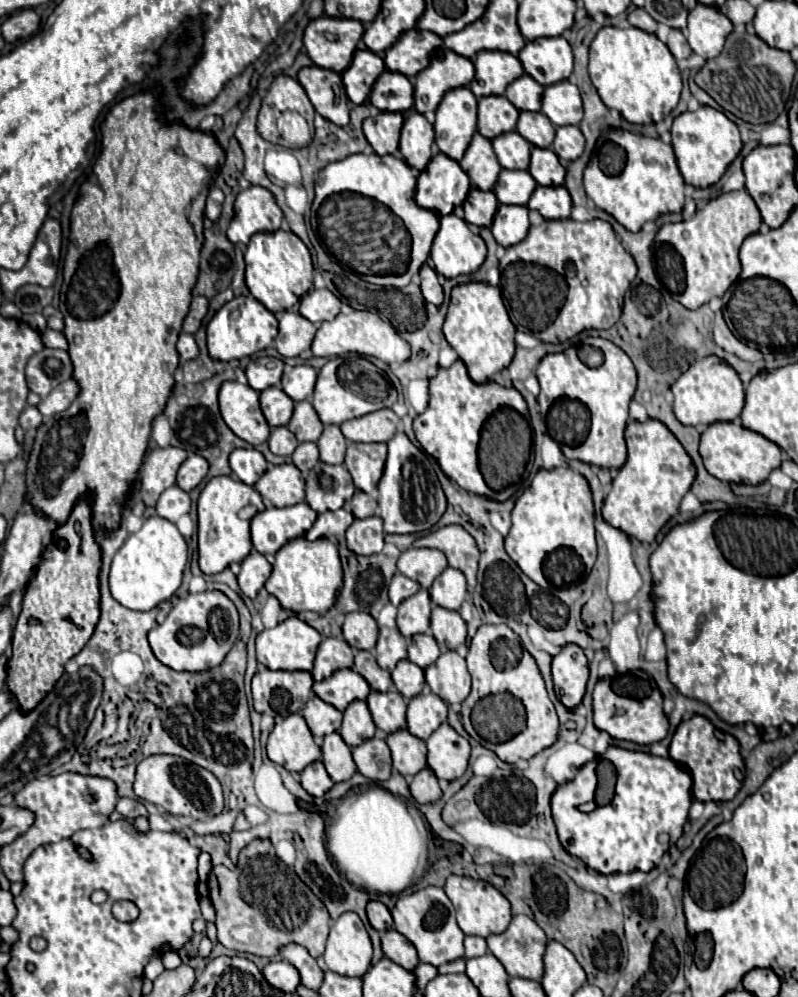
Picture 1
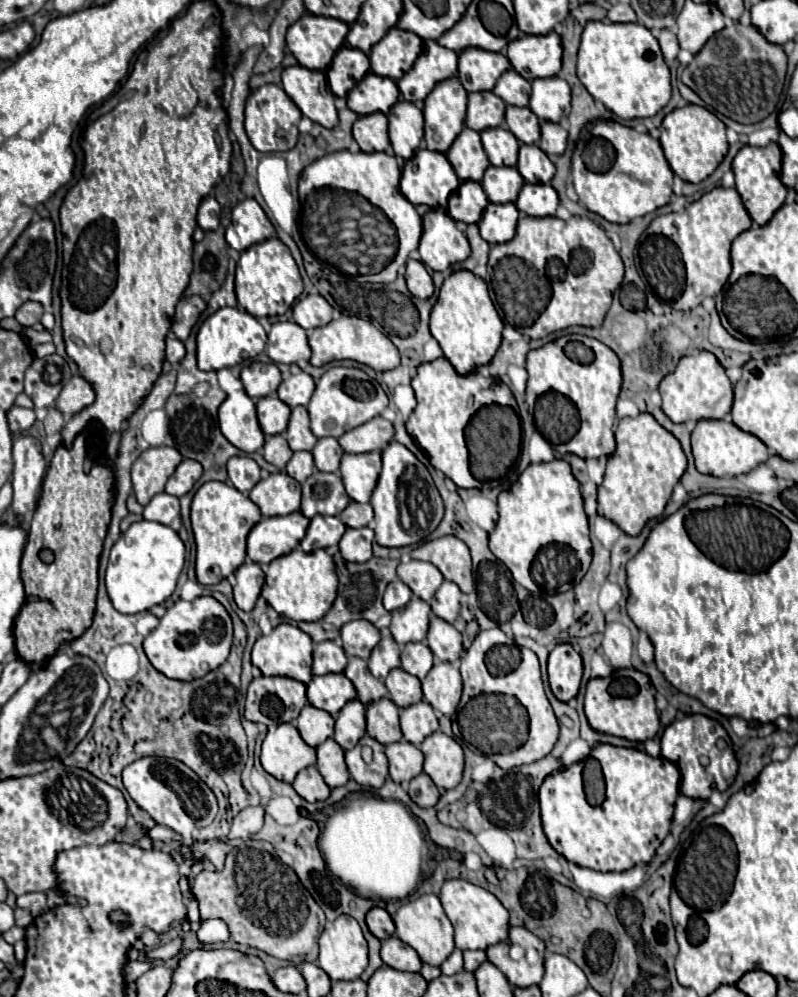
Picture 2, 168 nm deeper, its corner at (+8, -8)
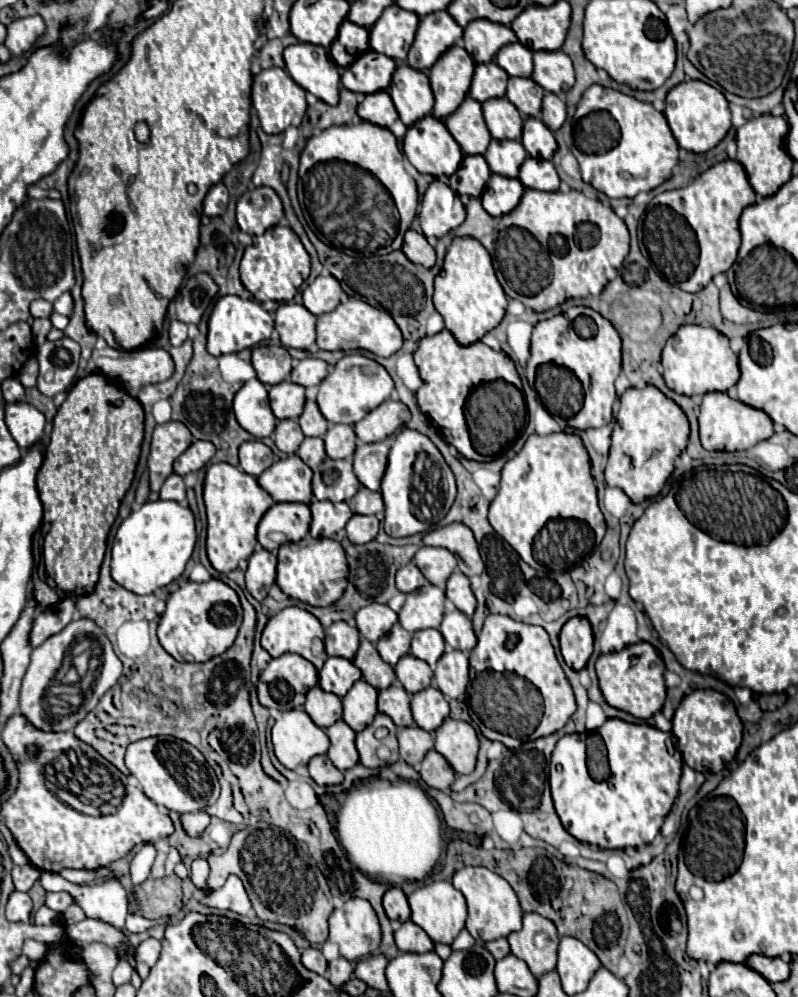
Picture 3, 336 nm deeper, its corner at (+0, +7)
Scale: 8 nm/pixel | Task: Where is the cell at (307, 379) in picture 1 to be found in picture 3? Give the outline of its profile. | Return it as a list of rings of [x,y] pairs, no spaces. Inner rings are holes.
[[[305,358],[291,372],[291,382],[299,386],[317,386],[327,376],[327,362],[319,358]]]

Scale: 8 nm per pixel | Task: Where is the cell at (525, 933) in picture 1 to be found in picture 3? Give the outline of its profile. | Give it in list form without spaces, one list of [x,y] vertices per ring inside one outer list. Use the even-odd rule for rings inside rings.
[[[537,914],[523,916],[523,928],[507,936],[511,954],[521,958],[535,976],[555,970],[557,962],[557,930],[551,920]]]

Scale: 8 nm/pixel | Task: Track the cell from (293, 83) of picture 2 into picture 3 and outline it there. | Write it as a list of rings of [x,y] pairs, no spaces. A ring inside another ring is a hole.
[[[303,42],[293,44],[285,48],[283,58],[287,64],[287,72],[303,90],[311,92],[329,106],[339,104],[341,74],[323,46]]]

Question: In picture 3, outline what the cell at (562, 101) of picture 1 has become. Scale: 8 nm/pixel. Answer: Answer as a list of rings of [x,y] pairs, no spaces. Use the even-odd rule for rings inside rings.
[[[535,52],[533,54],[535,70],[533,80],[545,90],[553,94],[565,94],[575,84],[575,72],[571,58],[563,52]]]

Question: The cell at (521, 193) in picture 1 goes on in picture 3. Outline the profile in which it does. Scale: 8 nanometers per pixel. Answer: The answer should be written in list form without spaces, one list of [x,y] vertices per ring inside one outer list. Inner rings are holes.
[[[491,140],[485,160],[493,174],[501,174],[507,178],[517,178],[519,168],[525,162],[527,152],[519,140]]]

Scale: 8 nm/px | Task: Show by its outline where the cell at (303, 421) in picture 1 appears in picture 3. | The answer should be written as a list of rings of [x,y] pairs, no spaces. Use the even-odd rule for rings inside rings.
[[[307,400],[303,414],[299,416],[299,424],[305,436],[325,436],[329,422],[323,418],[315,400]]]

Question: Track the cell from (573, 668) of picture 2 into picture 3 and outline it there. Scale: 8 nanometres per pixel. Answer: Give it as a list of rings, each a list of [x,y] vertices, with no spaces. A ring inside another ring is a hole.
[[[571,618],[561,630],[561,654],[575,672],[583,670],[593,654],[593,632],[587,618]]]

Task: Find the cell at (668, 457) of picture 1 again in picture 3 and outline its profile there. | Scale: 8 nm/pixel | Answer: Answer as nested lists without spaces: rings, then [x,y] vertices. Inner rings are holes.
[[[653,386],[643,390],[627,390],[621,396],[615,428],[611,434],[611,450],[605,468],[605,482],[611,488],[621,488],[631,502],[641,504],[657,496],[675,468],[675,458],[685,450],[689,438],[687,416]]]

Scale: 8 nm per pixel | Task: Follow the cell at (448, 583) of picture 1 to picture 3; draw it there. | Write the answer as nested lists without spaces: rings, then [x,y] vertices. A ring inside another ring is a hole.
[[[455,570],[449,580],[447,580],[447,590],[445,590],[447,598],[467,616],[473,614],[475,610],[475,596],[471,592],[471,586],[469,586],[469,578],[461,572],[461,570]]]

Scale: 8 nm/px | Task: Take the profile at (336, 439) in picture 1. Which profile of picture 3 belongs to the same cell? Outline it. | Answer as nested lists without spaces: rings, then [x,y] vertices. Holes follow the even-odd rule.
[[[329,424],[323,442],[329,458],[351,458],[355,452],[357,436],[349,424]]]

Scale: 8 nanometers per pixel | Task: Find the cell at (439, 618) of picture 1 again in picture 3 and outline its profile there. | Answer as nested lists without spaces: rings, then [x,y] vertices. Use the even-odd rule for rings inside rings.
[[[451,602],[445,604],[445,616],[443,616],[439,630],[445,638],[445,642],[451,648],[457,648],[461,652],[469,652],[477,644],[477,638],[471,628],[471,618],[465,616],[463,612],[459,612]]]

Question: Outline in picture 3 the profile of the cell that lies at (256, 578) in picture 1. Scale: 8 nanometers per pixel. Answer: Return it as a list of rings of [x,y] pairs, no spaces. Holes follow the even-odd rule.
[[[257,548],[249,556],[245,584],[247,584],[249,594],[255,600],[263,600],[267,596],[269,586],[275,582],[275,566],[277,566],[277,556],[265,548]]]

